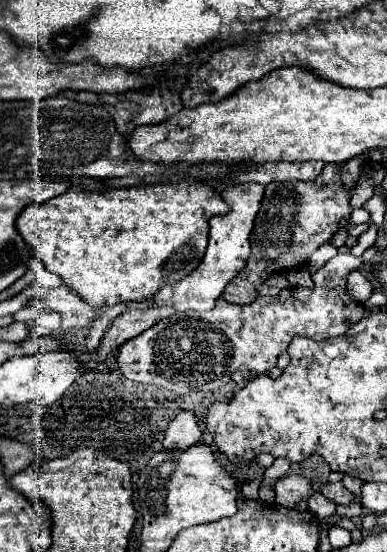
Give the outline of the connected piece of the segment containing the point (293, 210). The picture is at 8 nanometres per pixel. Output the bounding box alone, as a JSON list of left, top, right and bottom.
[221,163,355,305]

